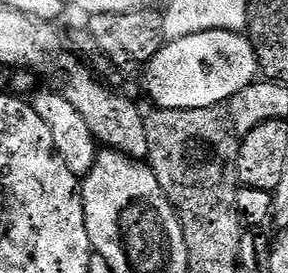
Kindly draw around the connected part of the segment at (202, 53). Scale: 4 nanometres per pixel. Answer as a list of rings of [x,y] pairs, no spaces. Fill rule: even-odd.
[[[205,31],[192,37],[180,37],[162,44],[161,49],[145,64],[146,91],[150,94],[151,104],[164,109],[204,109],[229,104],[230,99],[240,89],[259,78],[258,58],[254,46],[245,34],[237,31]]]

